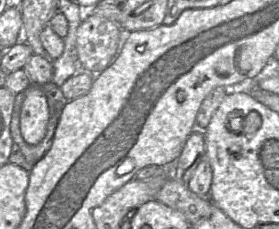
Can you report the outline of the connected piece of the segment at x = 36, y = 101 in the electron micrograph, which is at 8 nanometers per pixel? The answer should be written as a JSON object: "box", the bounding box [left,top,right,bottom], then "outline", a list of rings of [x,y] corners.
{"box":[20,85,49,145],"outline":[[[30,85],[25,90],[21,106],[20,131],[29,145],[39,144],[46,135],[49,121],[47,98],[41,86]]]}

